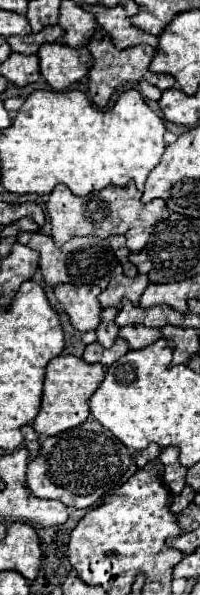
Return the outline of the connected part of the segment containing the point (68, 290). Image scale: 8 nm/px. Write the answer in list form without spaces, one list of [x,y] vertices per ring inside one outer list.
[[[58,285],[54,289],[56,299],[62,303],[64,311],[70,315],[74,329],[86,333],[100,325],[102,307],[98,303],[100,289],[92,285]]]

